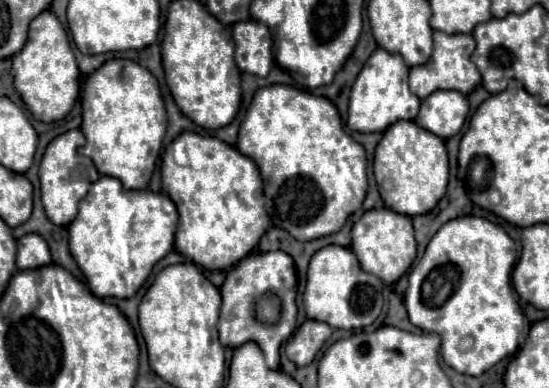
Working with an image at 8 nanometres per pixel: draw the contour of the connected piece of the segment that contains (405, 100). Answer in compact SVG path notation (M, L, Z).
M376 49L362 71L358 73L352 91L350 91L350 107L348 107L348 129L360 133L384 131L392 123L400 119L416 119L420 109L420 99L408 89L408 67L400 59L400 55L388 53L384 49Z

